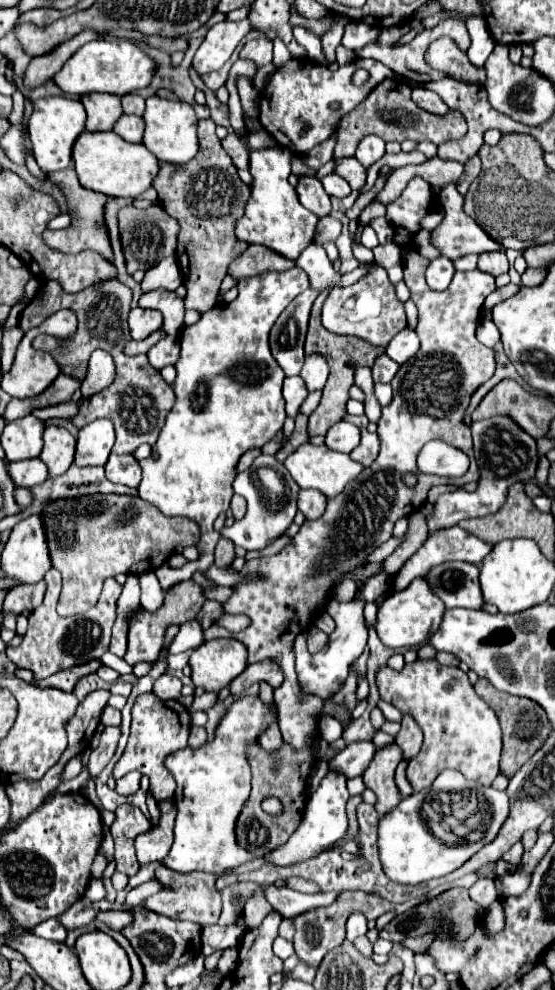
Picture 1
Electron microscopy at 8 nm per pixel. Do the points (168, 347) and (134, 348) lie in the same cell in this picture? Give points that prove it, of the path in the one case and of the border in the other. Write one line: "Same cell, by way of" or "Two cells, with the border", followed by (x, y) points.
Two cells, with the border (146, 353), (159, 340), (166, 338), (168, 335)

